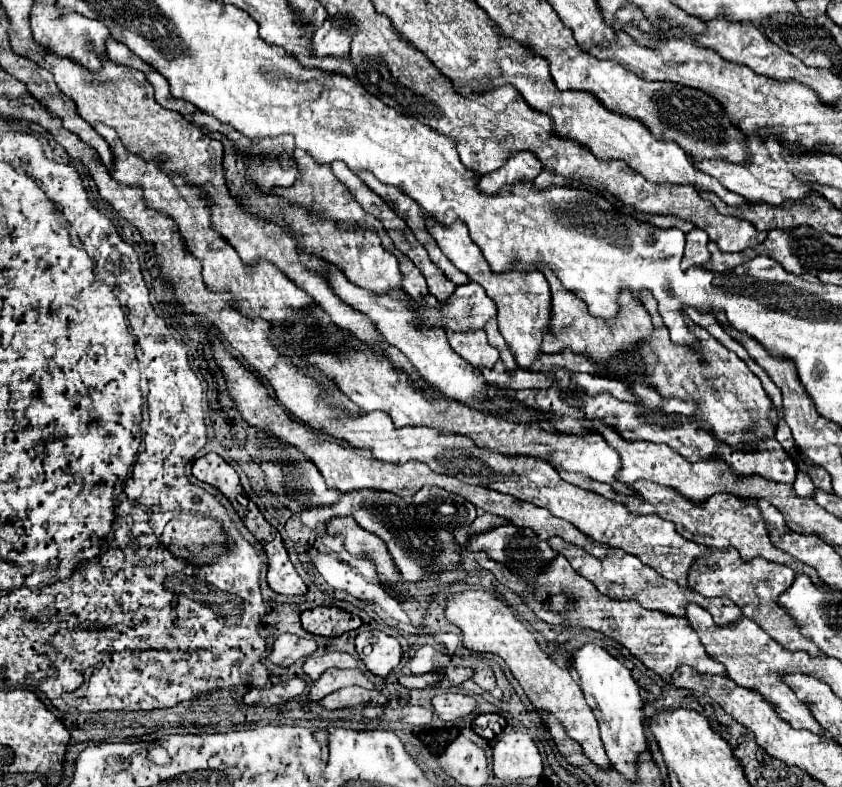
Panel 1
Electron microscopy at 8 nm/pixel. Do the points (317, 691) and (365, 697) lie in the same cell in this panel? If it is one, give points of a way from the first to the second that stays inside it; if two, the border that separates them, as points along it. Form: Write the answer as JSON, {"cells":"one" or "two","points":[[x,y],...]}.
{"cells":"two","points":[[320,702],[326,695],[344,687],[360,686],[364,689],[375,690]]}

